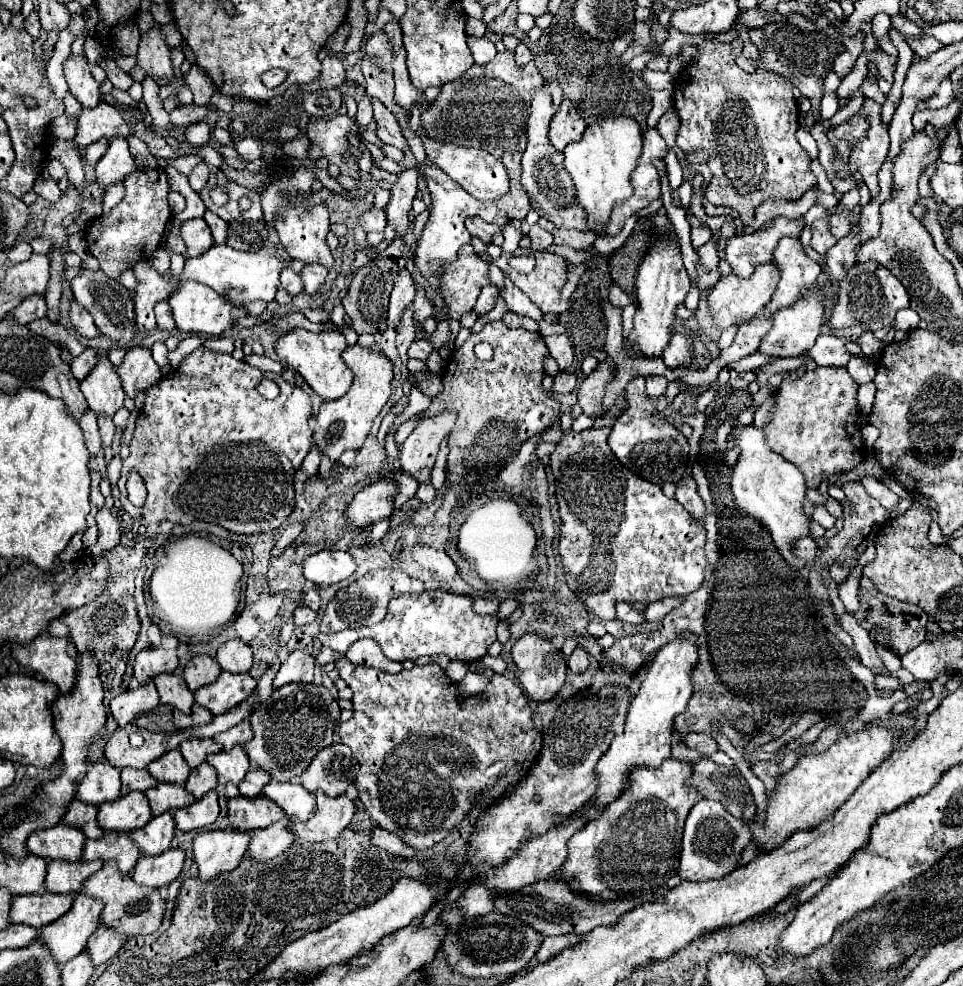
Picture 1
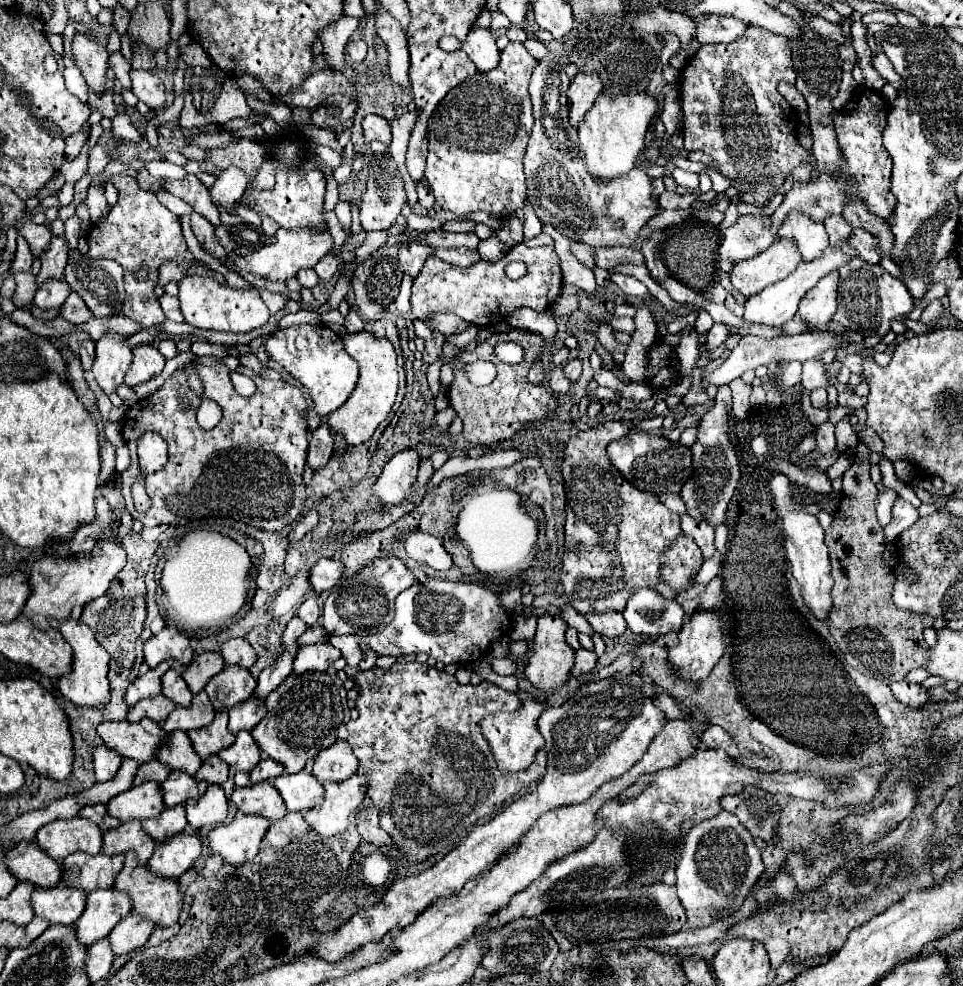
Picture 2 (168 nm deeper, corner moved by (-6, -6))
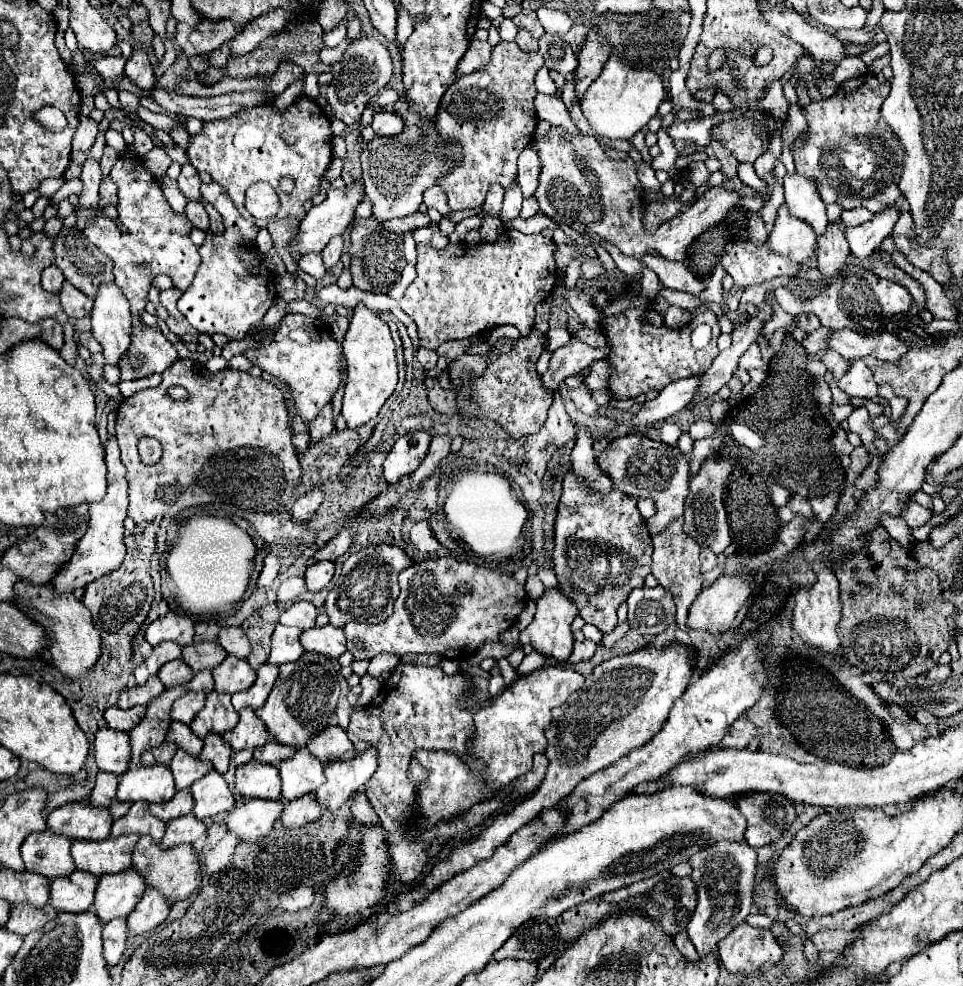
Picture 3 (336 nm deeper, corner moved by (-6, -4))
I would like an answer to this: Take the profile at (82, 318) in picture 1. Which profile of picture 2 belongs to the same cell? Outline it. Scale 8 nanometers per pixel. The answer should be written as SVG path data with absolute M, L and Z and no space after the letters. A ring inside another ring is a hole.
M71 292L69 298L67 298L67 300L63 302L63 306L61 306L61 316L67 318L69 322L73 322L73 324L83 324L83 322L87 322L93 314L91 314L91 310L85 306L85 302L83 302L81 296L75 294L75 292Z

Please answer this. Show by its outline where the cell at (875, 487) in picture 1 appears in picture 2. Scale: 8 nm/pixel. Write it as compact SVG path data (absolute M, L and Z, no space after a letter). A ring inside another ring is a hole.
M899 498L893 506L893 520L889 526L885 526L885 542L893 542L903 530L911 528L919 520L919 512L913 504Z

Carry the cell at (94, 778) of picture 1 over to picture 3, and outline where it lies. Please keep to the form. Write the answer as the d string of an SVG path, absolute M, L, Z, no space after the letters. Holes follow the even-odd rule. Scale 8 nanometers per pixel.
M103 728L95 734L93 742L95 762L101 772L125 774L129 768L129 734Z

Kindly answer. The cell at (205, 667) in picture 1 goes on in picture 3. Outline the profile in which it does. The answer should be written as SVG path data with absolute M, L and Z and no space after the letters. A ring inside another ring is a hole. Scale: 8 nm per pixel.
M201 642L201 644L183 648L183 662L193 672L217 668L225 660L225 656L227 654L223 652L223 648L219 648L219 644L215 644L215 642Z

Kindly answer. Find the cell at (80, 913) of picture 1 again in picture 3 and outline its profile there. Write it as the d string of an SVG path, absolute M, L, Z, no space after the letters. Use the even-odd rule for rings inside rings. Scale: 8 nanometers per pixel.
M133 868L119 874L105 874L99 878L95 902L91 910L101 924L115 918L127 918L145 892L145 880Z

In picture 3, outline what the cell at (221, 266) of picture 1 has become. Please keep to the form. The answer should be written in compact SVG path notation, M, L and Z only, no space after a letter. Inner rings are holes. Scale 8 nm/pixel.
M355 182L353 186L345 186L343 190L337 190L337 188L329 188L327 190L327 198L325 202L313 206L307 216L301 220L299 224L299 230L297 234L291 238L291 244L289 244L289 254L295 258L295 256L305 256L307 252L313 252L313 254L321 254L321 250L327 246L327 242L333 238L333 236L339 236L347 230L347 226L353 222L353 212L355 212L355 206L363 200L363 186L359 182Z

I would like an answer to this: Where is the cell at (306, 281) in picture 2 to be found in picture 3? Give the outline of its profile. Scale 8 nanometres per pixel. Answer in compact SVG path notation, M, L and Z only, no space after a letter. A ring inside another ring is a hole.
M307 254L307 256L303 256L299 260L299 270L311 274L313 278L321 278L325 274L325 266L323 266L319 254Z

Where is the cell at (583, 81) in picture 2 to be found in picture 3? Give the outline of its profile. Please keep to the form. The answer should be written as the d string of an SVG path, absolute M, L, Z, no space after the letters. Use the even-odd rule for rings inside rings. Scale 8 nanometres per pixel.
M591 28L587 32L587 42L579 52L579 66L575 70L577 100L581 100L585 90L591 86L591 82L599 78L605 62L609 60L609 52L611 52L611 46L597 34L597 28Z

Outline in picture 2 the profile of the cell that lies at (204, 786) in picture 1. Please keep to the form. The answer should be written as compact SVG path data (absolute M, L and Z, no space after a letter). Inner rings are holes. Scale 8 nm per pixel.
M213 754L201 764L199 772L195 774L195 780L205 780L209 784L223 784L227 776L229 776L229 766L217 754Z

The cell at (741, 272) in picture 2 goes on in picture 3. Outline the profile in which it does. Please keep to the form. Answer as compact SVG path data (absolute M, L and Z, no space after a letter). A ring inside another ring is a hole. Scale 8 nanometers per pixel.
M781 206L775 226L767 238L767 246L771 248L771 252L779 252L789 260L795 260L795 264L801 264L813 254L815 244L817 236L811 226L803 220L789 216L787 208Z

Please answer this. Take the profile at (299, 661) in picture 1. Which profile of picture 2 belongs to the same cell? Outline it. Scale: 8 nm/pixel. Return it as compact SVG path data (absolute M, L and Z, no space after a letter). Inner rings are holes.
M329 642L305 644L297 652L293 670L297 674L303 674L305 670L327 670L337 658L341 658L341 652L337 648L333 648Z

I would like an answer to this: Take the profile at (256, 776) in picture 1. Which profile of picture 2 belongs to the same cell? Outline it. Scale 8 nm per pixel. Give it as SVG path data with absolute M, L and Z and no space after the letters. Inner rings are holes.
M265 758L265 760L261 760L261 762L251 770L251 784L263 782L263 780L273 780L273 778L281 776L283 772L285 772L283 764L275 762L273 758Z

